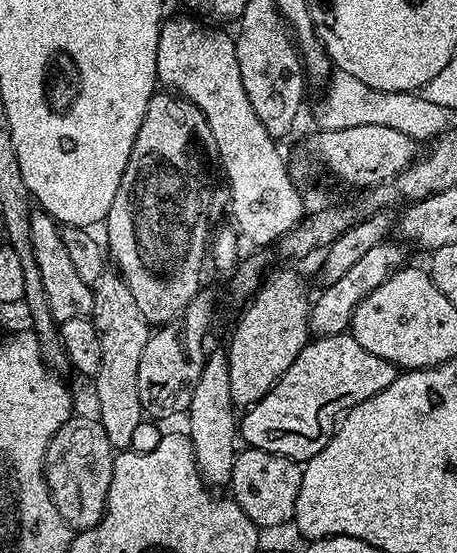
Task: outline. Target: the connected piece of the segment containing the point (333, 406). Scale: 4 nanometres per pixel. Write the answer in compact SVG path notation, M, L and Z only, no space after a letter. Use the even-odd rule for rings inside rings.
M352 334L310 339L277 385L259 403L244 409L245 417L239 420L240 439L250 448L307 461L327 446L346 412L387 390L397 375L396 364L363 350Z

